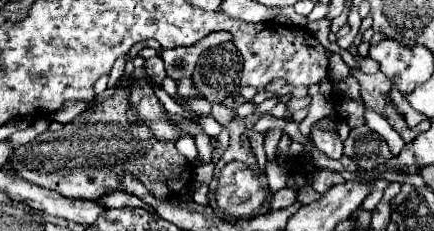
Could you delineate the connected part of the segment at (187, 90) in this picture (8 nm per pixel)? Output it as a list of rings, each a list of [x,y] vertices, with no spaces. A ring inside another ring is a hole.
[[[182,78],[177,82],[177,89],[179,89],[179,95],[185,97],[185,99],[193,99],[193,97],[203,97],[197,89],[195,89],[195,83],[191,78]]]

